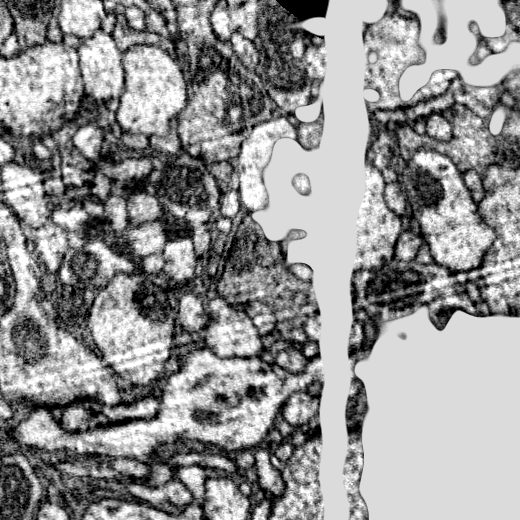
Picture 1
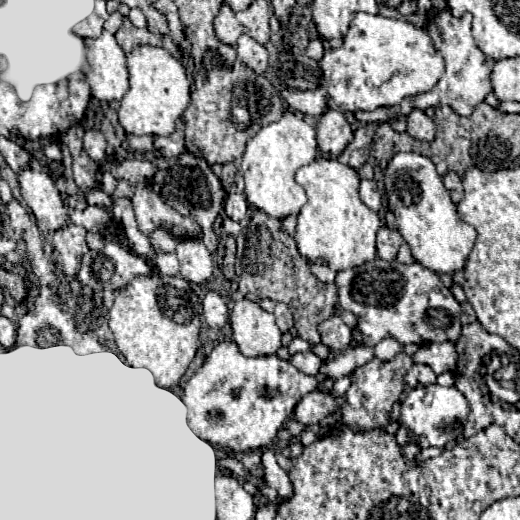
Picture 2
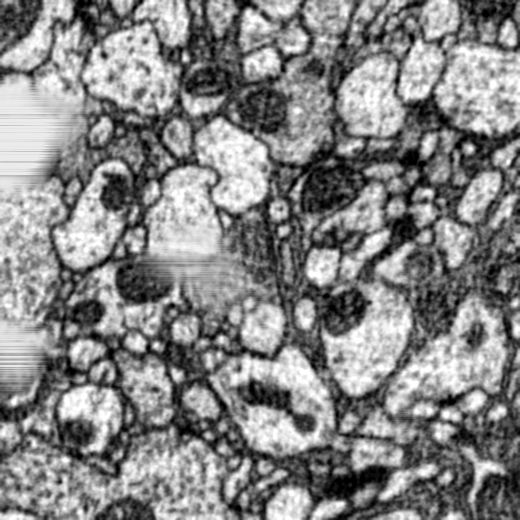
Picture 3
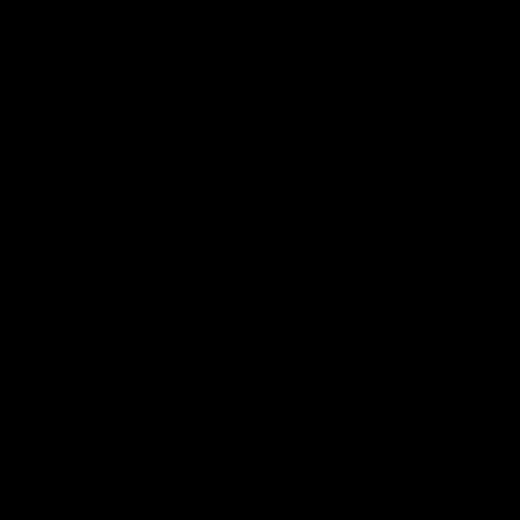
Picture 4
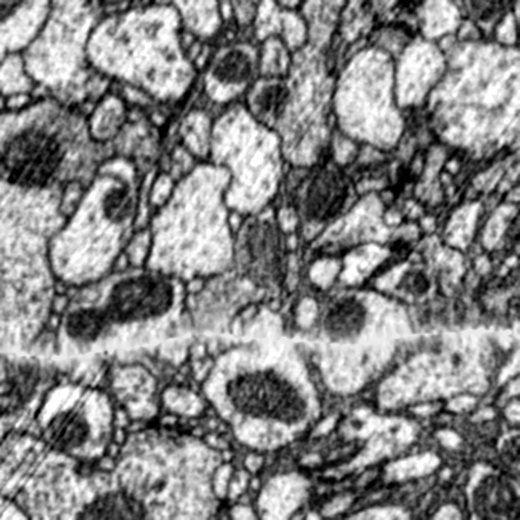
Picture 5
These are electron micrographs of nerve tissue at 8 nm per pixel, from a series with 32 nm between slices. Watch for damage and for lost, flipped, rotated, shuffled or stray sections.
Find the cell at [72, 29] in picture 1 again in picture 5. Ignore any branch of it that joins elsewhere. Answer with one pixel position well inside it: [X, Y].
[437, 16]

